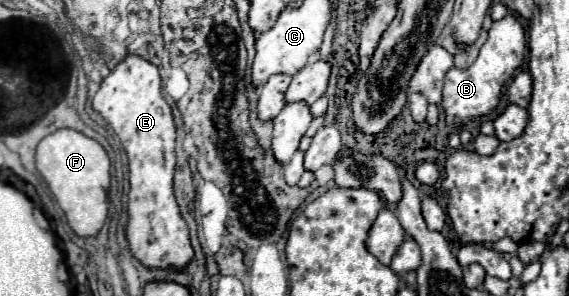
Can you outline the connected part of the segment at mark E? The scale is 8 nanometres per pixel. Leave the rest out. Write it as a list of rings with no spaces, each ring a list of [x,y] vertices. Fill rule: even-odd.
[[[126,55],[114,71],[102,79],[100,89],[92,99],[92,109],[108,121],[128,155],[130,193],[126,237],[132,255],[146,267],[182,269],[192,259],[194,251],[172,189],[176,129],[170,105],[160,91],[158,67],[138,55]]]

